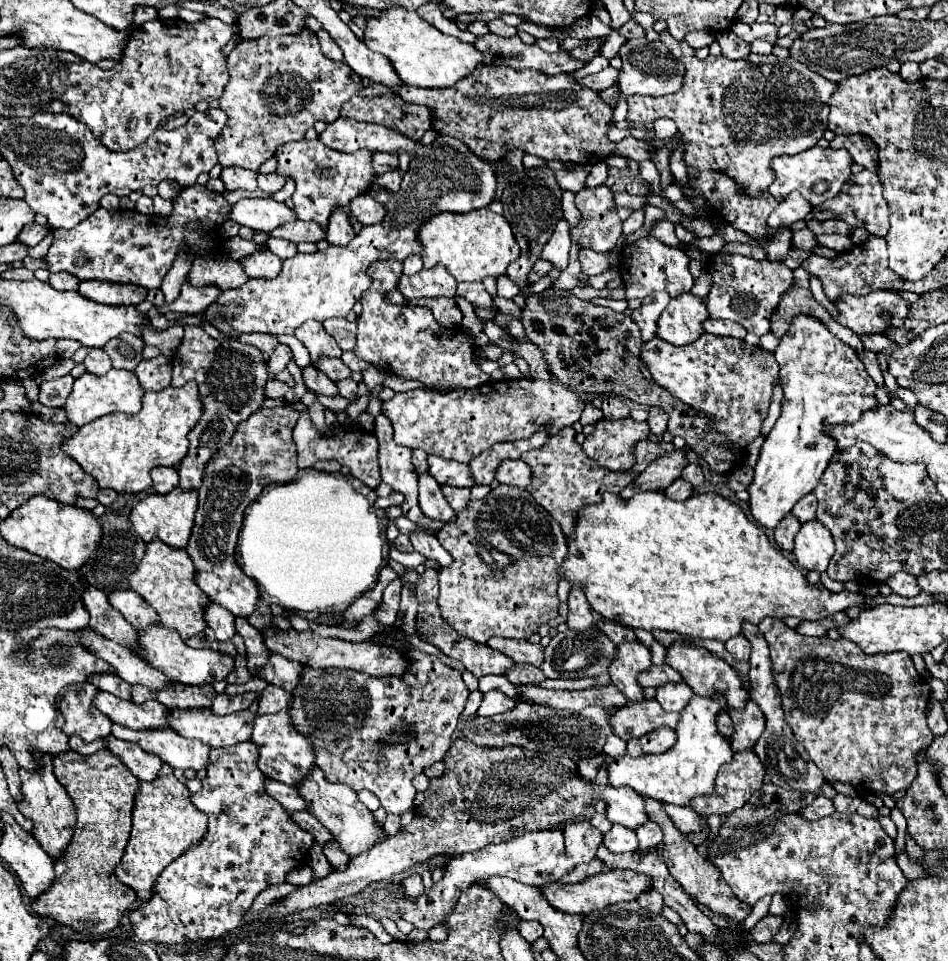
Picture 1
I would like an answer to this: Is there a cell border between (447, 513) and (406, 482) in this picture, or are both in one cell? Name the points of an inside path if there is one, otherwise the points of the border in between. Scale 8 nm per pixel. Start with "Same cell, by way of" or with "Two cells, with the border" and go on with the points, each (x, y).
Two cells, with the border (419, 474), (419, 506), (421, 507), (423, 514), (427, 516), (427, 518), (436, 521), (436, 523), (441, 523), (442, 525)

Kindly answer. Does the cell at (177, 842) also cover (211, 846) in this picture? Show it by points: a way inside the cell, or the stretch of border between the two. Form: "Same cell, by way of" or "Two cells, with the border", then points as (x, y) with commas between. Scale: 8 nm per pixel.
Two cells, with the border (166, 868), (166, 865), (171, 864), (179, 856), (182, 856), (186, 849), (201, 844), (202, 837), (206, 836), (208, 830), (209, 821), (207, 818)

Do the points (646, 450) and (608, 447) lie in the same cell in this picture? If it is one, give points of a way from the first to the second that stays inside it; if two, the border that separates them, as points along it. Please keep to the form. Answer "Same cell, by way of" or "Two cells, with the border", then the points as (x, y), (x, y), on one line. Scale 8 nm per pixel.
Two cells, with the border (628, 469), (631, 469), (634, 466), (634, 447), (636, 447), (636, 443), (640, 442), (641, 440), (649, 439)

